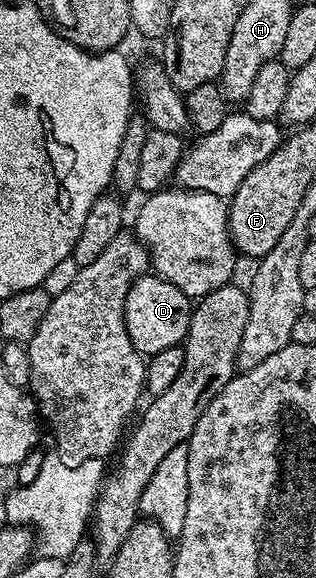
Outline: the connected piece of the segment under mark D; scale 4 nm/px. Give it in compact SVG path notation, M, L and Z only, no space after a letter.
M153 273L140 276L128 289L124 305L124 317L132 345L142 356L149 357L160 353L163 349L172 349L185 344L186 334L190 328L191 310L192 301L167 279Z

